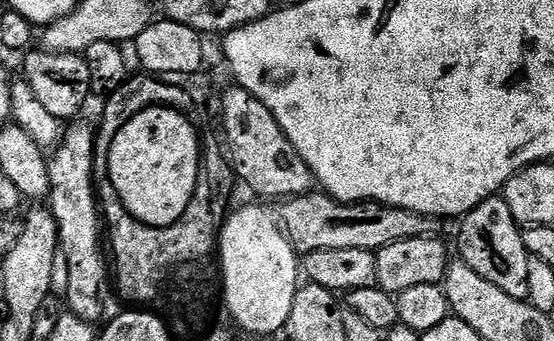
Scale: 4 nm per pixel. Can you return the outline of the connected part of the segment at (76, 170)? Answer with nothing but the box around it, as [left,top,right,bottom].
[47,121,110,324]

